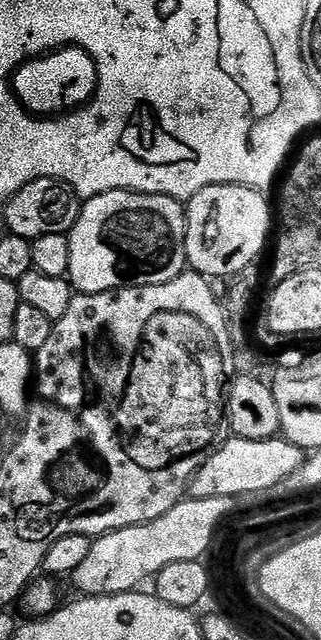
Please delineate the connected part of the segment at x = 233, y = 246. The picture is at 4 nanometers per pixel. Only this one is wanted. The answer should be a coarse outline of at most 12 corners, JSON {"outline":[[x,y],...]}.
{"outline":[[211,185],[186,205],[188,265],[231,279],[274,221],[249,185]]}

